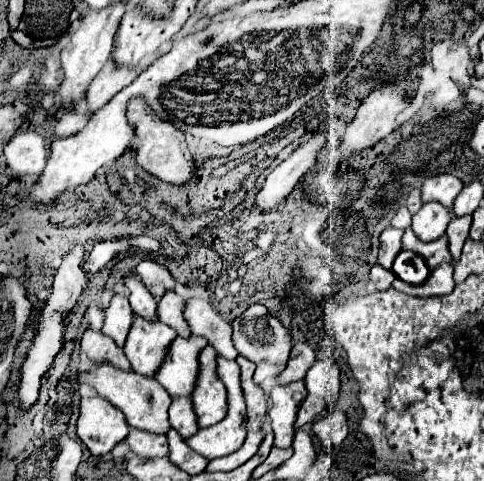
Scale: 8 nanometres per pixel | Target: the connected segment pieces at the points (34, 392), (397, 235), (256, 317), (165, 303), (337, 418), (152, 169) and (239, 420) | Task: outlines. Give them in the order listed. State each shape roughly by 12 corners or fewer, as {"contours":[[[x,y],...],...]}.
{"contours":[[[85,247],[61,257],[33,343],[21,363],[19,405],[29,409],[63,347],[65,315],[89,287]],[[385,229],[379,235],[377,261],[391,269],[401,251],[403,229]],[[263,305],[231,323],[239,353],[267,389],[285,369],[289,331]],[[175,291],[157,303],[159,321],[181,337],[189,337],[183,317],[185,301]],[[341,411],[313,423],[325,451],[343,443],[349,433]],[[143,97],[127,103],[137,163],[183,185],[197,171],[185,133]],[[217,357],[227,387],[223,421],[185,443],[205,459],[235,453],[247,435],[241,371]]]}

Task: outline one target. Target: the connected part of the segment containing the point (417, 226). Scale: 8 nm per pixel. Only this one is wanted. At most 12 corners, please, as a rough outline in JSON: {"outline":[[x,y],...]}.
{"outline":[[437,201],[423,203],[411,229],[421,241],[435,241],[451,219]]}

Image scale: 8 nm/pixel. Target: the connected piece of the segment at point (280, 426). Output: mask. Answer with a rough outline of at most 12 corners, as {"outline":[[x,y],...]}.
{"outline":[[305,383],[275,385],[269,411],[273,445],[289,449]]}

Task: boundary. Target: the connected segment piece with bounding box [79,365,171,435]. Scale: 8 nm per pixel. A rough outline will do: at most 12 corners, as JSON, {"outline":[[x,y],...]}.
{"outline":[[97,365],[79,375],[133,429],[169,431],[155,379]]}

